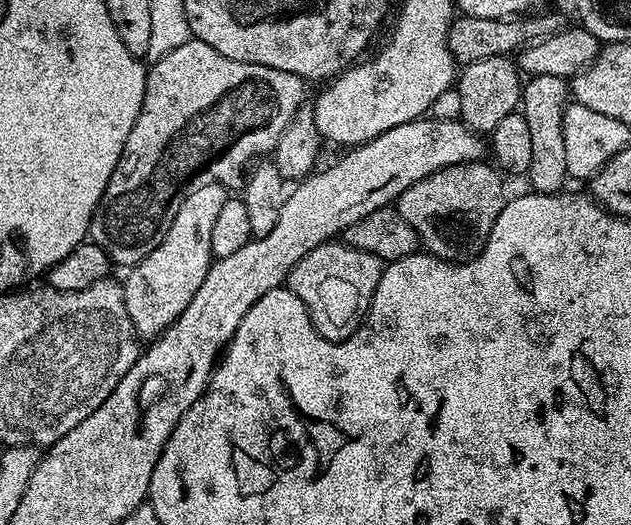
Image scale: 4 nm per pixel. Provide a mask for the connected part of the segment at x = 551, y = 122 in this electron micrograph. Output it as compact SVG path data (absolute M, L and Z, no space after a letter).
M536 74L525 79L522 88L520 113L532 136L532 164L525 177L530 178L529 189L539 194L556 194L568 182L568 151L564 149L564 112L568 105L568 82L560 76Z

